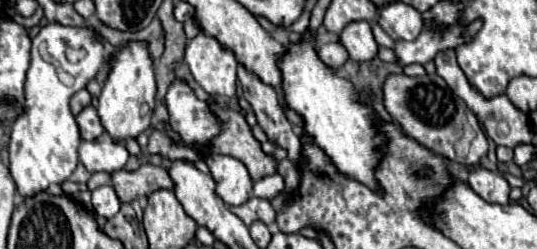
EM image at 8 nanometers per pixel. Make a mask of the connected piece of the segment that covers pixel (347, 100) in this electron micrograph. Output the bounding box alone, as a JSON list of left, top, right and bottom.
[279,31,383,189]

